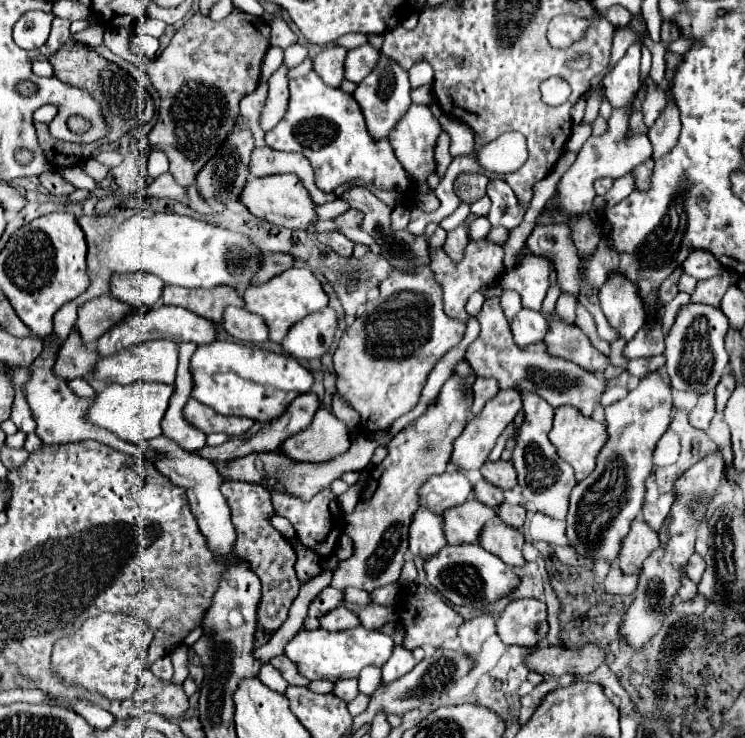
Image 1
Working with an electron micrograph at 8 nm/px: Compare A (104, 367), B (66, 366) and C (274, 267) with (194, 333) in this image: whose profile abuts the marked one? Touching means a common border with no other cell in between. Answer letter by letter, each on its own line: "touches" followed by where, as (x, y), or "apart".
A: touches (140, 344)
B: touches (97, 352)
C: apart

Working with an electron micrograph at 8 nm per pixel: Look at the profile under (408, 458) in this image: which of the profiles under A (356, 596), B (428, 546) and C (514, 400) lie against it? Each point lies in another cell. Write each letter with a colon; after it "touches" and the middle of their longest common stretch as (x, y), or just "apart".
A: touches (355, 588)
B: touches (410, 526)
C: touches (456, 438)

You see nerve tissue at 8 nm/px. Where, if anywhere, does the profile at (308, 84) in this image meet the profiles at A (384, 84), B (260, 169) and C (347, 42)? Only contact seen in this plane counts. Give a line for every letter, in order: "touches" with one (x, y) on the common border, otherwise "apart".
A: touches (365, 120)
B: touches (308, 161)
C: apart

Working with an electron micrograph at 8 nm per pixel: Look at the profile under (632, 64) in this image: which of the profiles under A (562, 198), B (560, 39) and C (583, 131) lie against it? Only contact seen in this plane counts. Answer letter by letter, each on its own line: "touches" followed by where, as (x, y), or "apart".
A: touches (624, 106)
B: apart
C: apart

